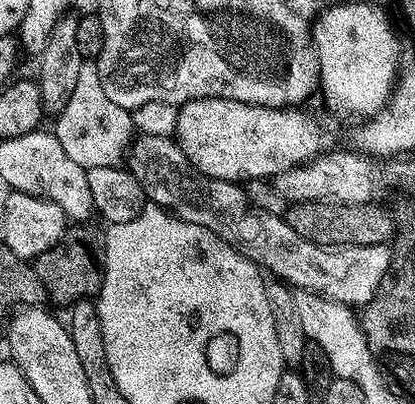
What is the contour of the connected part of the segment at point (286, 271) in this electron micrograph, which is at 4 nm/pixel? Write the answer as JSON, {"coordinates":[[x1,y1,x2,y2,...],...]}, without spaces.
{"coordinates":[[139,133,129,143,128,162,129,158,130,175,137,180,143,195,153,205,161,206,163,210,177,216,183,222,191,222,198,228,208,228,208,232,220,236,225,245,232,247,233,250,239,250,249,262,255,262,267,275,273,276,277,281,285,282,294,290,306,290,310,294,319,294,322,298,351,308,364,308,374,299,374,293,378,291,383,276,391,273,392,250,389,245,317,246,312,244,296,236,296,232,292,232,285,217,269,214,253,206,245,189,239,183,216,180,212,176,201,174,188,160,188,156,184,156,184,152,174,138]]}

